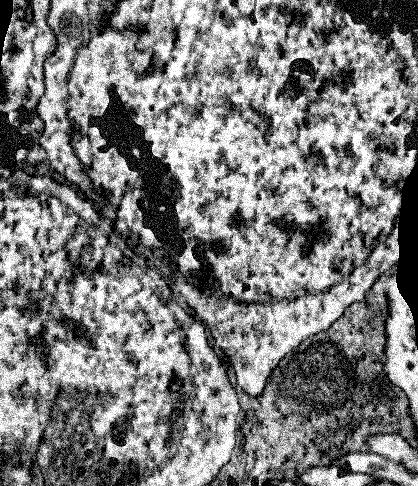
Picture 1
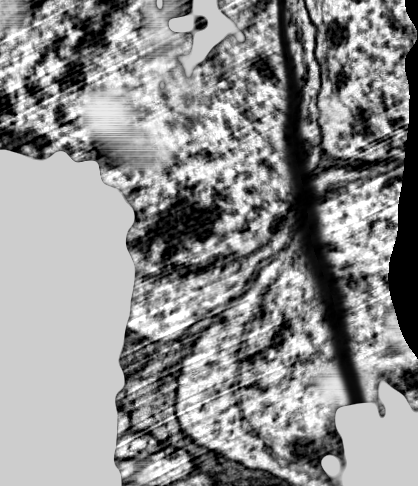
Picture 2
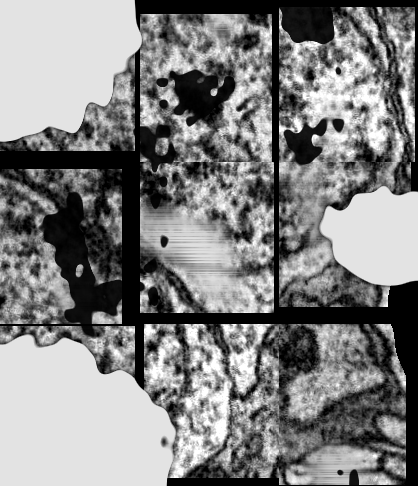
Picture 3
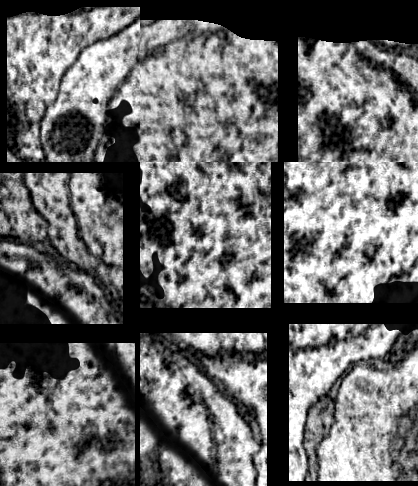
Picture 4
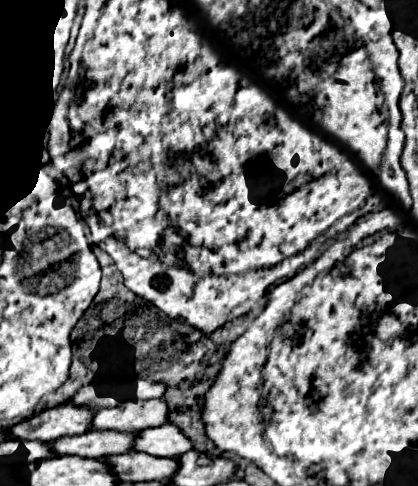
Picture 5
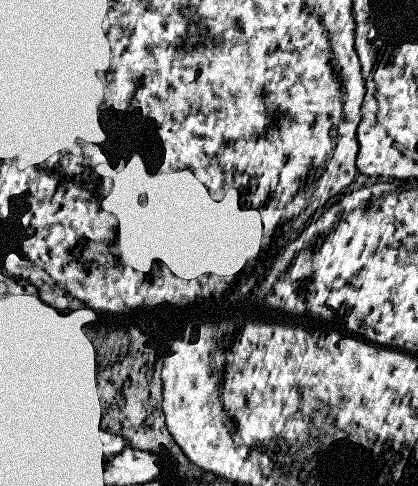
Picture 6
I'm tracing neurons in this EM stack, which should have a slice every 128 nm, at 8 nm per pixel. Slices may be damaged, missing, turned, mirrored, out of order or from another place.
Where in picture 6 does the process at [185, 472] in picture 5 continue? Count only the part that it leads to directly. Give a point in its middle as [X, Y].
[135, 467]

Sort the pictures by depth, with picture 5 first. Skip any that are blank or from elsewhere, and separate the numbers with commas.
5, 2, 6, 1, 3, 4

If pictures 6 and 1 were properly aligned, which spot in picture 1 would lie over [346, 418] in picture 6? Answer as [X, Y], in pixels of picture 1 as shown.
[49, 436]

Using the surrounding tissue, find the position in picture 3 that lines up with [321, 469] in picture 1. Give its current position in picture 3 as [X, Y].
[301, 444]

